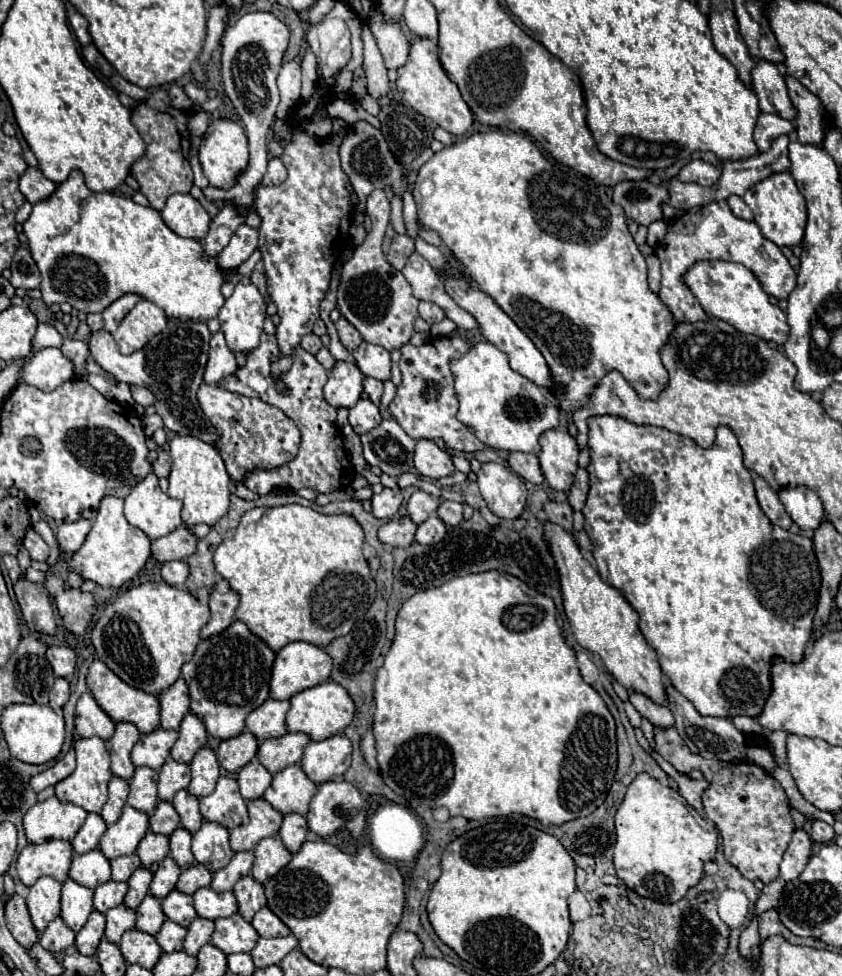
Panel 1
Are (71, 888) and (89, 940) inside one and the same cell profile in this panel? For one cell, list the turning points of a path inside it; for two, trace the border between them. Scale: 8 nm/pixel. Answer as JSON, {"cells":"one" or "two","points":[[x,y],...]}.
{"cells":"two","points":[[76,933],[85,926],[94,909]]}

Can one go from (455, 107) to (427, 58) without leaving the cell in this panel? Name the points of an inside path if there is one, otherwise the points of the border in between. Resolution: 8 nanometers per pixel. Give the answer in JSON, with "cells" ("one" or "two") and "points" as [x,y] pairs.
{"cells":"one","points":[[428,76]]}

